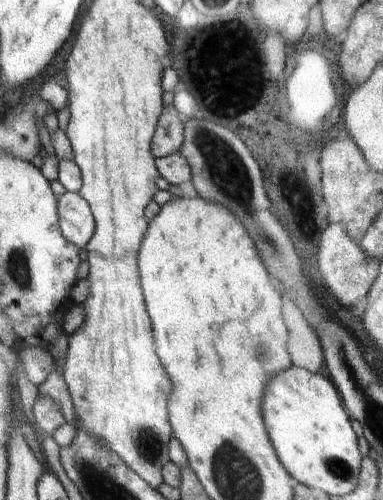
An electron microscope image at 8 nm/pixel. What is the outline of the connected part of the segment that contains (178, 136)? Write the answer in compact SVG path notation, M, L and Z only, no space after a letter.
M173 104L164 106L164 114L160 116L159 126L155 130L152 152L161 157L178 153L182 140L184 140L184 119L178 116Z

